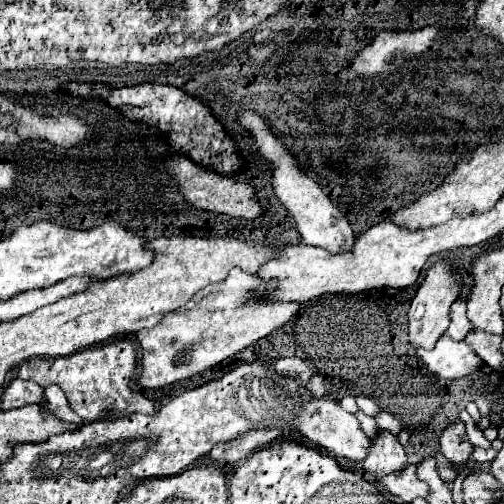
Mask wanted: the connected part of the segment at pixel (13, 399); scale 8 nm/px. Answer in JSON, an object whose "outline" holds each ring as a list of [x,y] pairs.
{"outline":[[[12,380],[4,394],[2,394],[2,410],[12,410],[12,408],[22,408],[26,404],[42,404],[46,406],[46,402],[42,400],[42,388],[38,384],[34,384],[32,380]]]}

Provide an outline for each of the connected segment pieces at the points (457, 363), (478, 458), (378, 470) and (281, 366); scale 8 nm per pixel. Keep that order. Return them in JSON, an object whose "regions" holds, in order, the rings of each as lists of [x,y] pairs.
{"regions":[[[[448,334],[438,338],[432,350],[412,346],[412,352],[428,366],[432,374],[448,380],[462,378],[474,372],[476,368],[484,366],[482,360],[478,360],[478,356],[474,356],[474,352],[470,352],[470,348],[466,348],[464,342],[452,340]]],[[[474,448],[472,454],[470,454],[470,460],[474,460],[474,462],[492,462],[494,456],[496,456],[496,450],[494,448],[488,448],[488,450]]],[[[378,430],[376,438],[370,440],[370,456],[366,456],[362,466],[376,478],[388,472],[398,472],[406,466],[404,446],[392,432]]],[[[292,356],[292,358],[280,358],[274,364],[274,370],[280,372],[282,376],[300,376],[302,384],[306,384],[312,378],[312,374],[314,374],[312,368],[308,366],[308,362],[302,360],[302,358],[296,358],[296,356]]]]}

